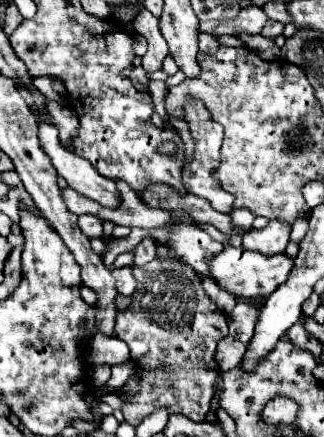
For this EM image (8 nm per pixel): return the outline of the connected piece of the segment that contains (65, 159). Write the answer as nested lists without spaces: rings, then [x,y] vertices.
[[[37,121],[37,127],[39,127],[41,149],[49,155],[51,165],[57,169],[57,175],[61,175],[71,189],[105,207],[115,209],[121,205],[121,195],[115,183],[101,177],[97,169],[89,165],[89,161],[67,151],[59,141],[59,131],[53,123]]]

